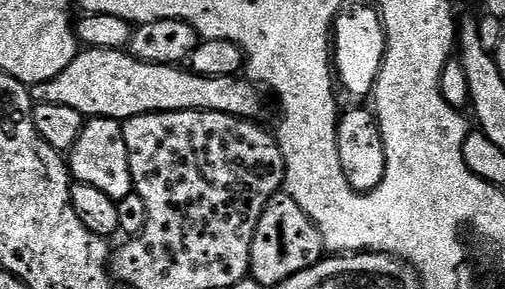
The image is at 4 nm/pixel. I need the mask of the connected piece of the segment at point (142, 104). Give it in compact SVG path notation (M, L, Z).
M84 49L53 80L30 87L29 94L36 103L65 104L65 108L77 108L88 119L118 118L126 120L142 114L162 114L165 110L212 110L222 114L231 114L234 118L248 120L262 119L263 98L260 87L243 76L234 78L206 78L192 74L179 66L162 66L161 64L145 64L139 62L129 52L122 50Z

